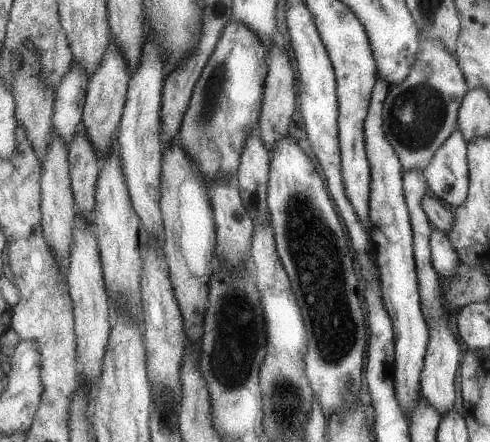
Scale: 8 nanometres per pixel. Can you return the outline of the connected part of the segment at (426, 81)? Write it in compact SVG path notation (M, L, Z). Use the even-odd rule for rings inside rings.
M433 38L418 41L418 46L409 74L403 82L388 88L382 104L383 134L399 158L401 172L409 168L423 172L433 152L453 132L459 102L467 91L454 52L449 52L439 40Z

